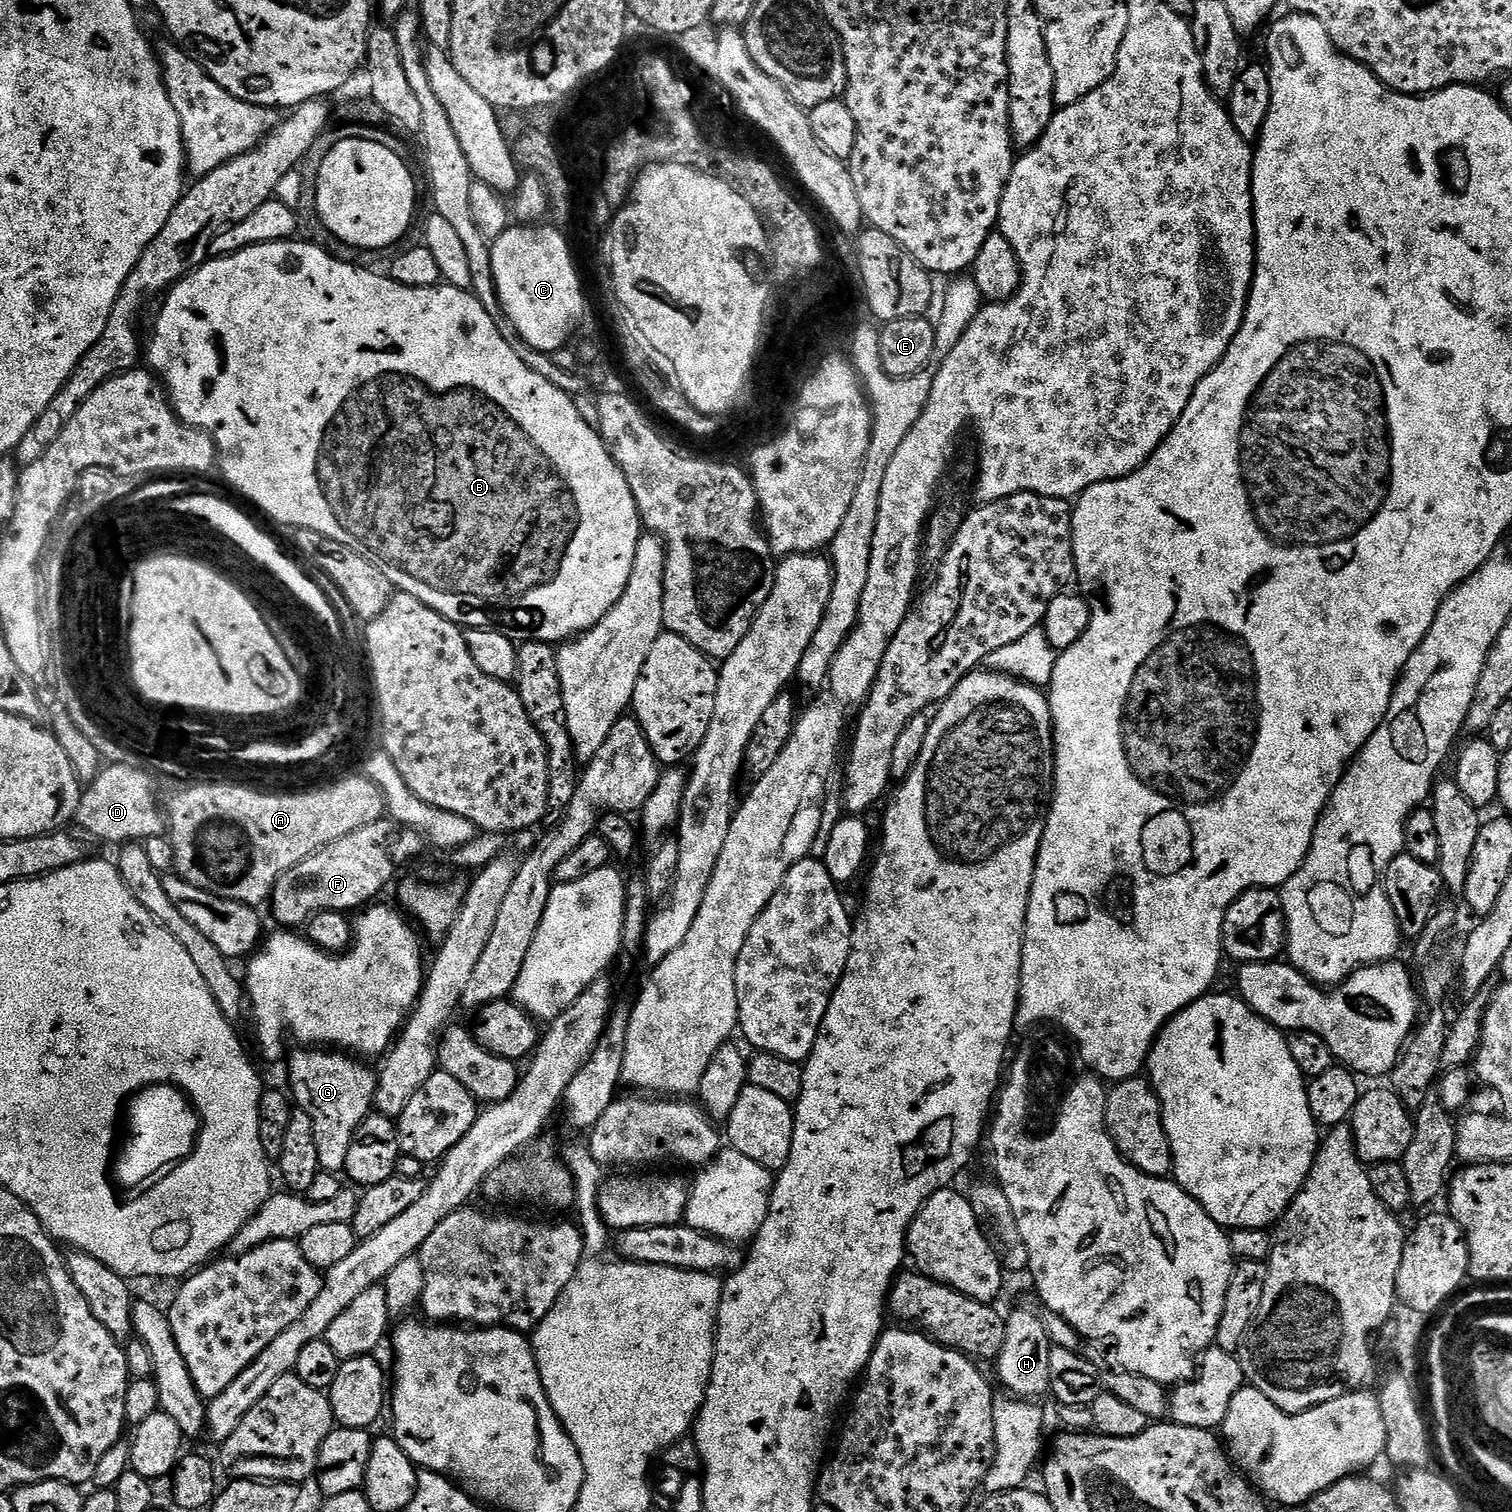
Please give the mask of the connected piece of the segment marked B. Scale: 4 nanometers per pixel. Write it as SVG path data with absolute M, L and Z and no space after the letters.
M293 238L293 239L290 239L290 240L279 240L279 241L278 241L278 242L270 242L270 243L269 243L269 244L255 244L255 245L254 245L254 246L250 246L250 247L249 247L249 248L247 248L247 249L246 249L246 250L242 250L242 251L241 251L241 252L235 252L235 254L233 254L233 256L218 256L218 257L215 257L215 258L208 258L208 259L205 259L205 261L204 261L204 263L203 263L203 264L201 264L201 265L200 265L200 267L198 267L198 268L195 268L195 270L193 270L193 271L192 271L192 273L191 273L191 274L189 274L189 276L184 276L184 277L182 277L182 279L181 279L181 280L180 280L180 281L179 281L179 282L178 282L178 283L176 283L176 284L174 284L174 285L172 285L172 287L171 287L171 288L169 288L169 289L168 289L168 291L167 291L167 293L166 293L166 295L165 295L165 296L164 296L164 297L163 297L163 300L164 300L164 299L165 299L165 300L164 300L164 305L162 305L162 306L161 306L161 308L160 308L160 309L158 309L158 310L157 310L157 312L156 312L156 321L154 321L154 322L153 322L153 324L152 324L152 337L150 337L150 338L149 338L149 340L148 340L148 337L147 337L147 340L146 340L146 364L147 364L147 360L148 360L148 364L149 364L149 365L148 365L148 364L147 364L147 367L148 367L148 368L149 368L149 369L151 369L151 371L152 371L152 372L153 372L153 373L156 373L156 374L158 374L158 376L159 376L159 379L160 379L160 380L161 380L161 381L162 381L162 383L163 383L163 385L164 385L164 387L165 387L165 389L166 389L166 391L167 391L167 394L168 394L168 398L169 398L169 401L170 401L170 403L171 403L171 405L172 405L172 409L173 409L173 410L175 410L175 411L176 411L176 414L177 414L177 416L179 416L179 417L180 417L180 420L181 420L181 421L182 421L182 423L184 423L184 424L189 424L189 425L190 425L190 426L191 426L191 428L200 428L200 429L201 429L201 430L202 430L202 431L204 431L204 432L207 432L207 433L208 433L208 435L209 435L209 436L211 436L211 438L212 438L212 440L213 440L213 442L214 442L214 443L215 443L215 444L216 444L216 454L217 454L217 457L218 457L218 468L219 468L219 471L221 471L221 470L222 470L222 471L224 471L224 476L225 476L225 477L224 477L224 476L223 476L223 479L224 479L224 480L225 480L225 481L226 481L226 484L227 484L227 480L226 480L226 479L228 479L228 484L229 484L229 486L230 486L230 487L232 487L232 488L237 488L237 490L238 490L238 491L240 491L240 492L241 492L241 494L242 494L242 495L244 495L244 496L245 496L245 498L246 498L246 499L248 499L248 500L249 500L249 502L250 502L250 503L252 503L252 504L257 504L257 506L258 506L258 507L260 507L260 508L261 508L261 510L262 510L262 511L264 511L264 512L265 512L265 514L266 514L266 515L268 515L268 516L269 516L269 518L270 518L270 519L272 519L272 520L277 520L277 522L278 522L278 523L280 523L280 524L289 524L289 526L290 526L290 527L292 527L292 530L299 530L299 529L301 529L301 528L305 528L305 529L306 529L306 530L310 530L310 531L311 531L311 532L317 532L317 533L318 533L318 534L322 534L322 535L323 535L323 536L325 536L325 537L326 537L326 538L334 538L334 542L342 542L342 546L350 546L350 550L354 550L354 551L356 551L356 552L357 552L357 553L358 553L358 554L362 554L362 558L366 558L366 562L374 562L374 566L378 566L378 570L380 570L380 571L381 571L381 572L382 572L382 573L384 573L384 574L386 574L386 578L388 578L388 579L389 579L389 580L390 580L390 582L391 582L391 583L392 583L392 586L393 586L393 589L396 589L396 590L399 590L399 591L402 591L402 592L405 592L405 593L406 593L406 594L410 594L410 595L411 595L411 596L413 596L413 597L414 597L414 598L418 598L418 599L419 599L419 600L421 600L421 601L422 601L422 602L423 602L423 604L425 604L425 605L426 605L426 606L430 606L430 607L431 607L431 608L432 608L432 609L434 609L434 610L435 610L435 612L437 612L437 613L438 613L438 614L442 614L442 615L443 615L443 616L444 616L444 617L446 617L446 618L447 618L447 620L449 620L449 621L450 621L450 622L454 622L454 623L455 623L455 624L459 624L459 625L461 625L461 626L463 626L463 627L464 627L464 628L465 628L465 629L470 629L470 628L495 628L495 629L497 629L497 630L499 630L499 631L501 631L501 632L507 632L507 633L509 633L509 634L511 634L511 635L512 635L512 636L513 636L513 637L515 637L515 639L516 639L516 640L517 640L517 641L520 641L520 642L523 642L523 641L525 641L525 640L541 640L541 641L542 641L542 642L546 642L546 643L547 643L547 644L551 644L551 645L553 645L553 646L556 646L556 645L559 645L559 644L560 644L560 643L561 643L561 642L567 642L567 641L569 641L569 640L571 640L571 639L573 639L573 638L575 638L575 637L577 637L577 636L579 636L579 635L580 635L580 633L582 633L582 632L586 632L586 631L588 631L588 629L590 629L590 628L592 628L592 627L593 627L593 626L595 626L595 625L596 625L596 624L597 624L597 622L598 622L598 621L599 621L599 620L600 620L600 619L602 619L602 618L603 618L603 617L604 617L604 615L605 615L605 614L606 614L606 613L608 613L608 611L609 611L609 610L610 610L610 609L612 609L612 607L613 607L613 606L615 606L615 605L616 605L616 603L617 603L617 602L618 602L618 598L622 598L622 594L623 594L623 593L624 593L624 591L625 591L625 590L626 590L626 586L627 586L627 585L628 585L628 583L629 583L629 582L630 582L630 574L631 574L631 573L632 573L632 571L633 571L633 570L634 570L634 558L635 558L635 557L636 557L636 551L637 551L637 550L638 550L638 542L639 542L639 541L640 541L640 538L641 538L641 535L642 535L642 521L641 521L641 518L640 518L640 511L639 511L639 510L638 510L638 506L637 506L637 505L636 505L636 499L635 499L635 498L634 498L634 494L633 494L633 493L632 493L632 491L631 491L631 490L630 490L630 482L626 482L626 474L622 474L622 470L621 470L621 469L620 469L620 467L618 467L618 465L617 465L617 464L616 464L616 463L615 463L615 462L614 462L614 458L613 458L613 457L612 457L612 456L611 456L611 455L610 455L610 453L608 453L608 448L607 448L607 446L606 446L606 445L605 445L605 444L604 444L604 440L603 440L603 438L601 438L601 436L600 436L600 433L599 433L599 431L597 431L597 429L596 429L596 428L595 428L595 427L593 427L593 425L592 425L592 424L591 424L591 423L589 423L589 424L590 424L590 425L588 425L588 424L587 424L587 422L586 422L586 421L584 421L584 416L583 416L583 414L582 414L582 413L580 413L580 408L579 408L579 406L578 406L578 405L576 405L576 404L575 404L575 402L574 402L574 401L572 401L572 400L575 400L575 399L573 399L573 397L572 397L572 396L571 396L571 395L569 395L569 393L566 393L566 392L563 392L563 391L562 391L562 390L561 390L561 388L559 388L559 387L558 387L558 386L554 386L554 385L553 385L553 384L552 384L552 383L551 383L551 382L550 382L550 381L549 381L549 380L547 380L547 379L546 379L546 378L542 378L542 374L534 374L534 370L530 370L530 366L526 366L526 362L522 362L522 358L518 358L518 354L514 354L514 350L513 350L513 349L512 349L512 347L511 347L511 346L510 346L510 342L506 342L506 341L505 341L505 340L504 340L504 339L503 339L503 338L502 338L502 334L501 334L501 333L500 333L500 331L499 331L499 330L498 330L498 326L497 326L497 325L496 325L496 320L495 320L495 319L494 319L494 318L490 318L490 314L486 314L486 310L485 310L485 309L484 309L484 307L483 307L483 306L482 306L482 302L478 302L478 298L477 298L477 297L476 297L476 296L473 296L473 295L472 295L472 293L471 293L471 291L468 291L468 290L465 290L465 289L463 289L463 288L454 288L454 287L452 287L452 285L451 285L451 284L446 284L446 283L441 283L441 284L440 284L440 285L439 285L439 286L437 286L437 287L434 287L434 288L415 288L415 287L414 287L414 286L402 286L402 285L401 285L401 284L400 284L400 283L399 283L399 282L398 282L398 281L397 281L397 280L393 280L393 279L392 279L392 277L391 277L391 275L388 275L388 274L384 274L384 276L379 276L379 274L378 274L378 273L376 273L376 272L367 272L367 270L366 270L366 269L364 269L364 268L355 268L355 266L354 266L354 265L352 265L352 264L347 264L347 262L346 262L346 261L344 261L344 260L335 260L335 258L334 258L334 257L332 257L332 256L331 256L331 255L332 255L332 254L333 254L333 253L332 253L332 252L331 252L331 251L329 251L329 249L326 249L326 248L319 248L319 247L318 247L318 246L316 246L316 245L310 245L310 244L305 244L305 243L304 243L304 242L303 242L303 241L301 241L301 240L299 240L299 239L297 239L297 238Z

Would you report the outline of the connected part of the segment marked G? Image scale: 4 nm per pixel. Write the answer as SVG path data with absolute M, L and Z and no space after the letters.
M304 1046L287 1057L288 1084L291 1099L299 1111L310 1114L314 1122L314 1142L318 1142L318 1162L325 1172L337 1174L344 1172L346 1154L350 1150L350 1142L358 1130L361 1122L373 1111L376 1102L377 1073L367 1068L365 1061L360 1058L353 1059L351 1055L340 1050L325 1050L320 1046Z

